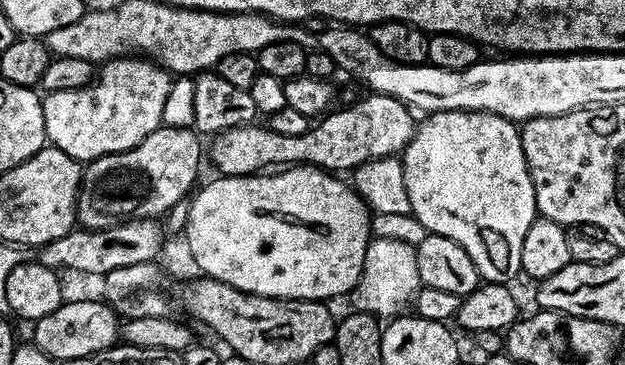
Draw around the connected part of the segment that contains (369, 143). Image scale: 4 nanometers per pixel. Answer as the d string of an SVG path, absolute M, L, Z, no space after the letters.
M365 93L365 98L344 106L341 110L333 109L325 113L315 124L309 125L302 136L282 136L282 132L274 132L266 124L249 124L246 126L235 126L229 130L223 130L221 134L215 135L212 142L212 162L217 166L221 175L237 178L247 174L258 174L269 168L287 168L293 164L305 166L316 166L319 170L329 172L351 172L358 164L368 162L372 158L390 158L399 155L407 148L408 142L414 136L418 125L413 111L396 98L385 94Z

